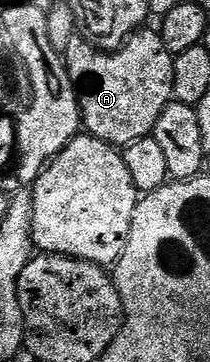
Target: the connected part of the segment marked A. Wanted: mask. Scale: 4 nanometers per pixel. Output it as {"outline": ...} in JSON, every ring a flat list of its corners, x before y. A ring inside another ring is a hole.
{"outline":[[147,29,136,30,118,50,110,52,99,49,82,36,73,36,69,40,66,52,62,54,64,62,67,63,71,83,79,93,79,110,83,113,82,129,97,140,108,142,116,148,152,137,161,112,165,112,165,108,175,96,173,92,175,55,169,52,169,48,165,48,158,29]]}

